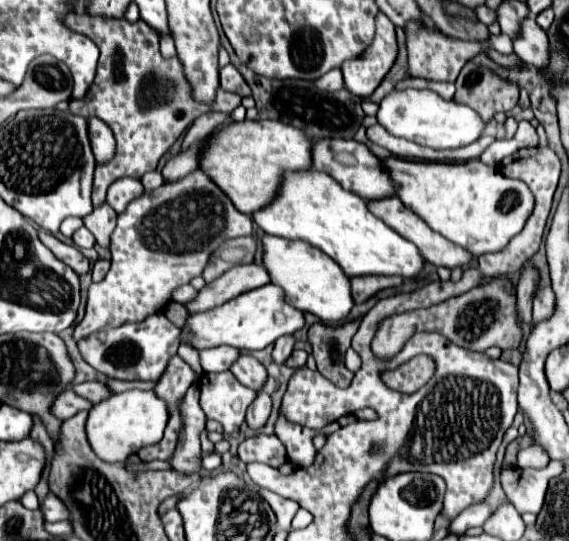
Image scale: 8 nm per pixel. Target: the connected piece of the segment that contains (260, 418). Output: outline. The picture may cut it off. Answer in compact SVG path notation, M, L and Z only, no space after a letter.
M261 390L257 392L257 398L251 402L245 420L251 428L261 428L267 422L269 412L271 412L271 396Z

